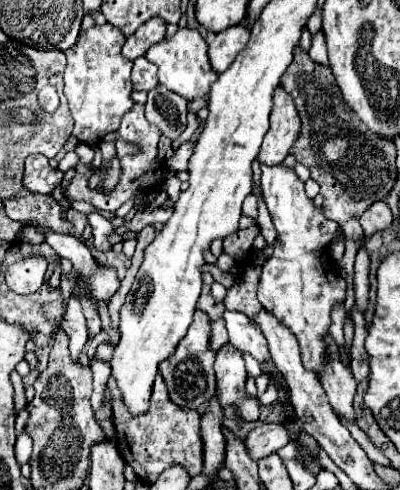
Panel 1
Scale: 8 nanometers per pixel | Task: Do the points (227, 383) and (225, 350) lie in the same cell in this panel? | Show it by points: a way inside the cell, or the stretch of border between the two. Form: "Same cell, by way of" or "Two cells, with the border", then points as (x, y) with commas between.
Same cell, by way of (231, 366)

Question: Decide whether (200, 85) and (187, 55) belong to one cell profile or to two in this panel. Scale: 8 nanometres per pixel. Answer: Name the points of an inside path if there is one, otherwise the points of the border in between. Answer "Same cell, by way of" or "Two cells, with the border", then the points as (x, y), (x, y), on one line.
Same cell, by way of (195, 69)

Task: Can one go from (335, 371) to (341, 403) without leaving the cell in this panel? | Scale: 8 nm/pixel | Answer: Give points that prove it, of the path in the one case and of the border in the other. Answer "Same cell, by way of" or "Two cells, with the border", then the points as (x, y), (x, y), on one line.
Same cell, by way of (346, 386)

